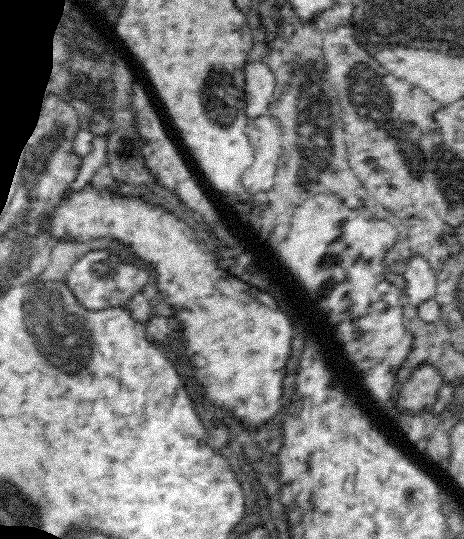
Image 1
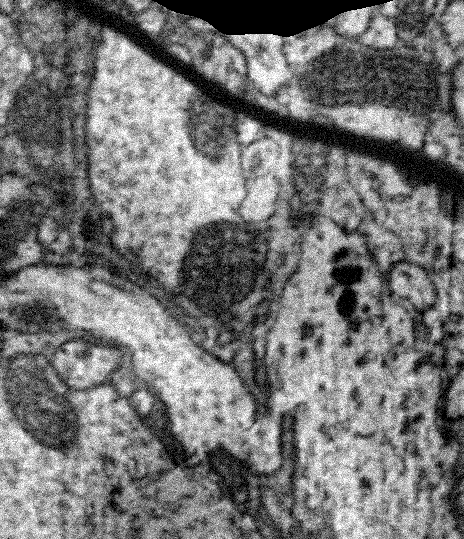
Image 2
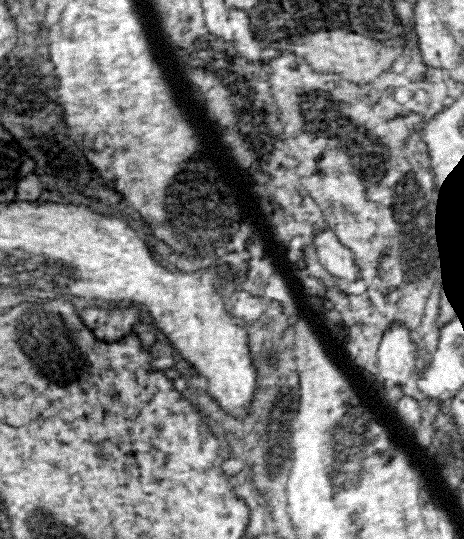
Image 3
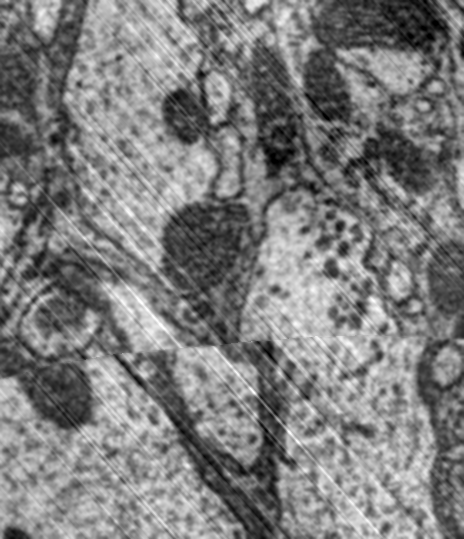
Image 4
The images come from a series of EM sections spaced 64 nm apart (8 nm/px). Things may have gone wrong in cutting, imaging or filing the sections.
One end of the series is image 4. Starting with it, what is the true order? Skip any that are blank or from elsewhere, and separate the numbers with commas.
4, 1, 2, 3

